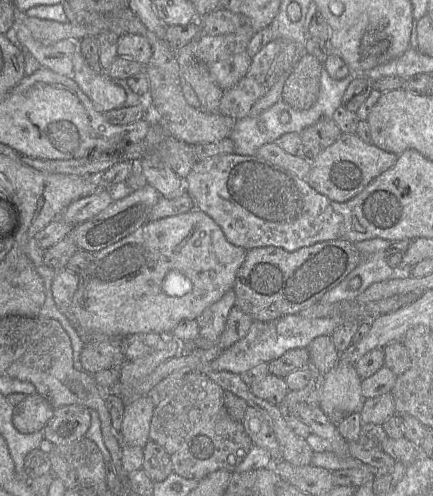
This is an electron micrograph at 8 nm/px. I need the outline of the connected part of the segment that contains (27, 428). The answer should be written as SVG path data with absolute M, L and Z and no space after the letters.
M39 394L25 396L14 406L12 422L22 434L31 434L44 429L54 414L50 402Z

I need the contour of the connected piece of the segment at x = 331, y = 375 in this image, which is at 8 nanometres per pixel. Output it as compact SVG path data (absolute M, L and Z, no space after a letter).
M337 364L323 375L318 406L335 424L343 416L360 411L365 400L361 381L350 364Z

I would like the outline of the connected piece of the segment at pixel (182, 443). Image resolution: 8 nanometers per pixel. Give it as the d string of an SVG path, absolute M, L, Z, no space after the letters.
M190 372L182 379L183 386L178 393L155 407L150 440L165 449L173 472L183 478L201 480L220 469L235 471L253 444L242 422L234 420L224 407L224 389L200 372Z

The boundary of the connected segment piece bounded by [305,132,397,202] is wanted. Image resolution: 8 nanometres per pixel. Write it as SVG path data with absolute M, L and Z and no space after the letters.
M342 132L333 144L311 162L305 181L330 201L346 202L364 190L374 178L392 167L396 160L396 154L363 141L356 133Z

